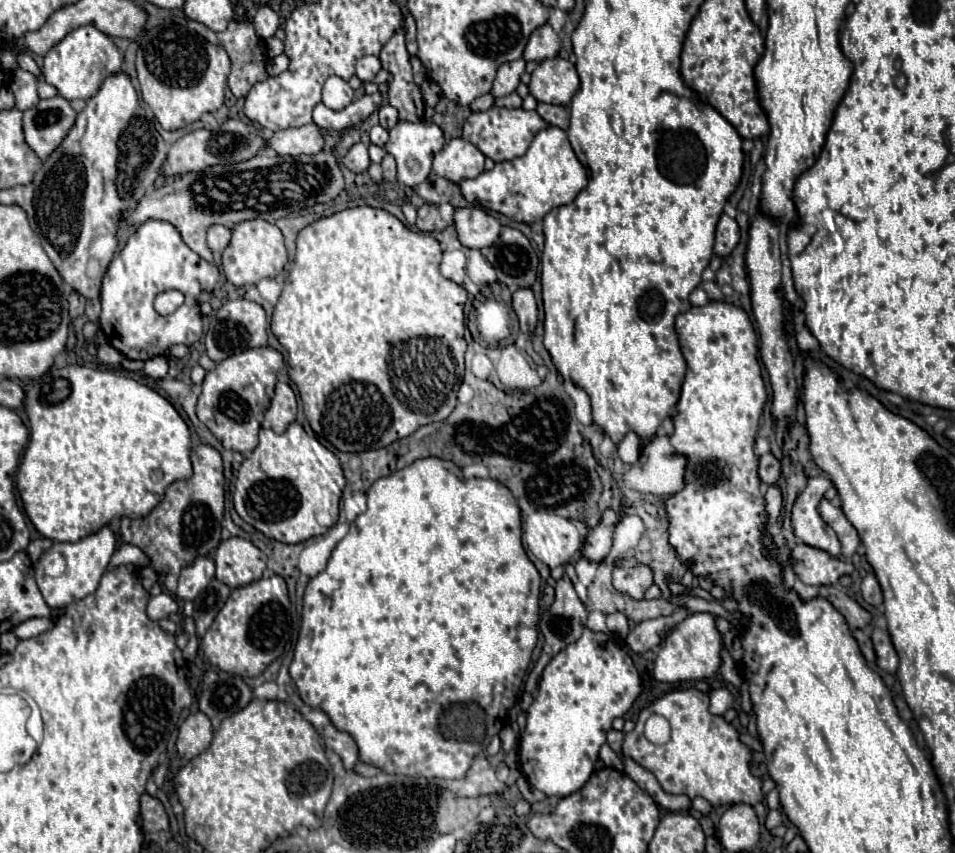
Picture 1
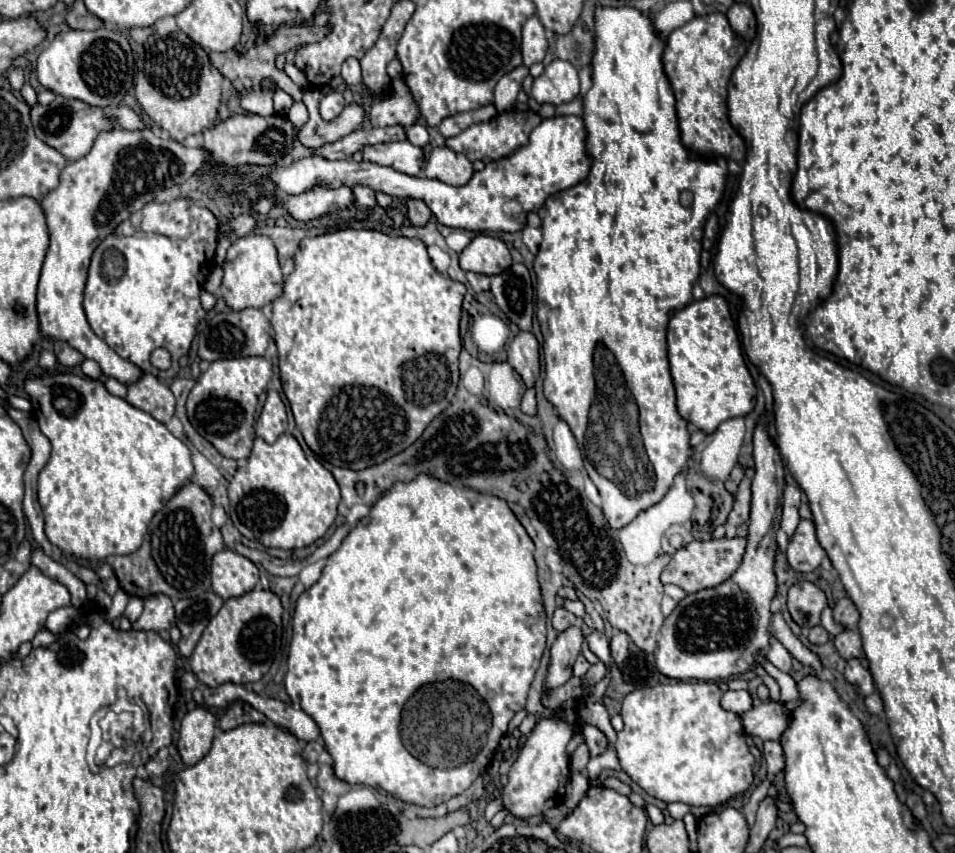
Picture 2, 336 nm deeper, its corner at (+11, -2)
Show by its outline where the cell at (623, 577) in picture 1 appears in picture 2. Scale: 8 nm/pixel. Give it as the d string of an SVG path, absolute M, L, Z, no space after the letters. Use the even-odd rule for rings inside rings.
M733 537L733 539L709 539L709 541L691 541L677 549L671 557L669 565L661 573L661 583L673 583L681 587L685 593L697 593L699 589L709 589L727 581L743 561L743 553L747 547L747 539Z

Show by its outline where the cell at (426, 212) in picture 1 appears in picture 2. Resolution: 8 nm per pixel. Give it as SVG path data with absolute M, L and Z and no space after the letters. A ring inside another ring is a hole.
M409 199L409 201L407 201L407 207L409 207L407 217L409 217L409 221L411 221L413 227L423 227L423 225L429 221L431 211L429 211L429 207L427 207L423 201Z

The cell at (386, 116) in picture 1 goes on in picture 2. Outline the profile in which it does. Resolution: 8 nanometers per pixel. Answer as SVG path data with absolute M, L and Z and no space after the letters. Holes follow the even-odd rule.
M397 77L391 80L391 95L383 101L373 103L369 111L371 127L387 127L387 125L401 125L408 127L419 119L419 107L411 97L405 80Z

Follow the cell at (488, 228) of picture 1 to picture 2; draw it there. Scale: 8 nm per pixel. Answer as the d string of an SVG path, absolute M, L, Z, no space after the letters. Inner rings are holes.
M479 233L471 239L467 249L459 255L459 265L465 271L475 271L483 275L495 275L501 273L511 265L511 255L507 245L493 235Z

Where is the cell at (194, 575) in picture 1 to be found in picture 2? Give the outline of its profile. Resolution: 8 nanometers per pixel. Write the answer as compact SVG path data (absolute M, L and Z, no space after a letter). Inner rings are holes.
M157 593L145 599L143 615L133 623L133 629L151 629L151 631L163 631L171 629L175 623L175 609L167 595Z

